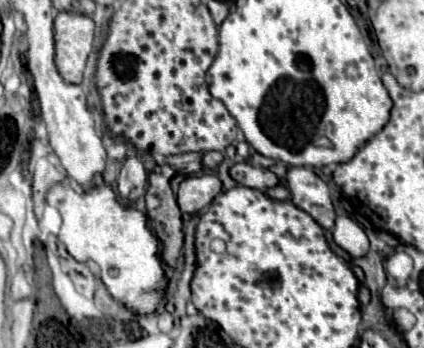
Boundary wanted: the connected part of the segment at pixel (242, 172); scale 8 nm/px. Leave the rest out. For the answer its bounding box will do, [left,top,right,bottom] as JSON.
[231,162,279,190]

